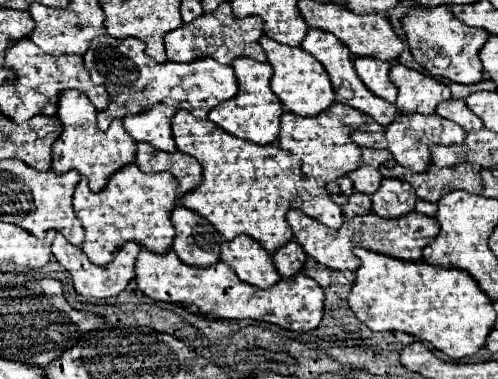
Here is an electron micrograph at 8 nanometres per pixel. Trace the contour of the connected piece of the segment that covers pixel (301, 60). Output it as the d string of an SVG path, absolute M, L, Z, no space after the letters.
M266 35L260 37L260 45L268 57L268 63L274 69L270 87L288 111L292 111L296 115L312 117L312 115L318 115L320 111L324 111L330 101L334 101L334 91L332 91L328 73L322 67L322 63L316 61L314 55L310 55L302 47L290 47L290 45L276 43L274 39L270 39Z

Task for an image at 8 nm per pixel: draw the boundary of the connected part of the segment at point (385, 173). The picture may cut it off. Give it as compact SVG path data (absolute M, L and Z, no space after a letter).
M388 161L380 165L380 173L382 177L394 177L394 179L402 179L410 183L420 199L426 199L432 203L436 203L446 191L464 189L468 193L478 193L482 187L480 167L472 163L462 163L454 167L442 167L442 169L438 169L432 163L428 165L428 171L412 173L408 167Z

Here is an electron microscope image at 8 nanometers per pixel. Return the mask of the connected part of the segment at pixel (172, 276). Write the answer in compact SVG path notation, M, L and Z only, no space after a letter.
M142 249L136 259L136 283L138 289L154 301L180 303L186 307L196 305L202 313L212 313L220 319L254 319L292 331L310 331L318 327L324 315L324 291L304 273L280 279L270 289L258 289L240 281L238 275L234 275L234 271L230 271L230 267L226 267L222 261L210 267L194 267L182 263L174 251L156 255Z

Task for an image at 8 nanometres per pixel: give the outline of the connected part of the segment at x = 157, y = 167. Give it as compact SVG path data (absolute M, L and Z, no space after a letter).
M138 143L136 149L136 161L142 171L156 173L156 171L168 171L172 165L172 153L158 151L156 147L150 147L150 143Z

